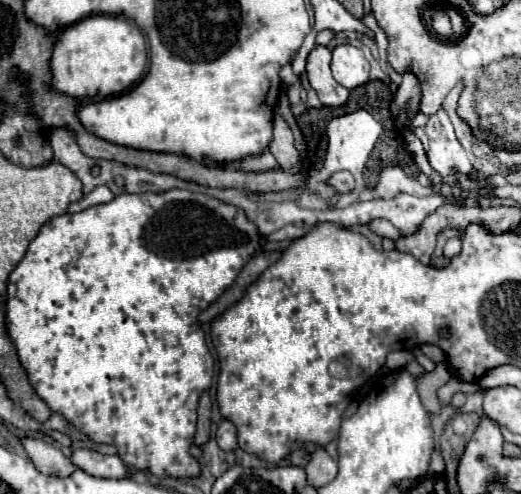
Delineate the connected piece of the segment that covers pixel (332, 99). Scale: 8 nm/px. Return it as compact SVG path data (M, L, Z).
M315 47L307 57L307 77L323 105L339 107L347 101L349 89L345 89L333 79L329 65L331 65L331 51L327 47Z

